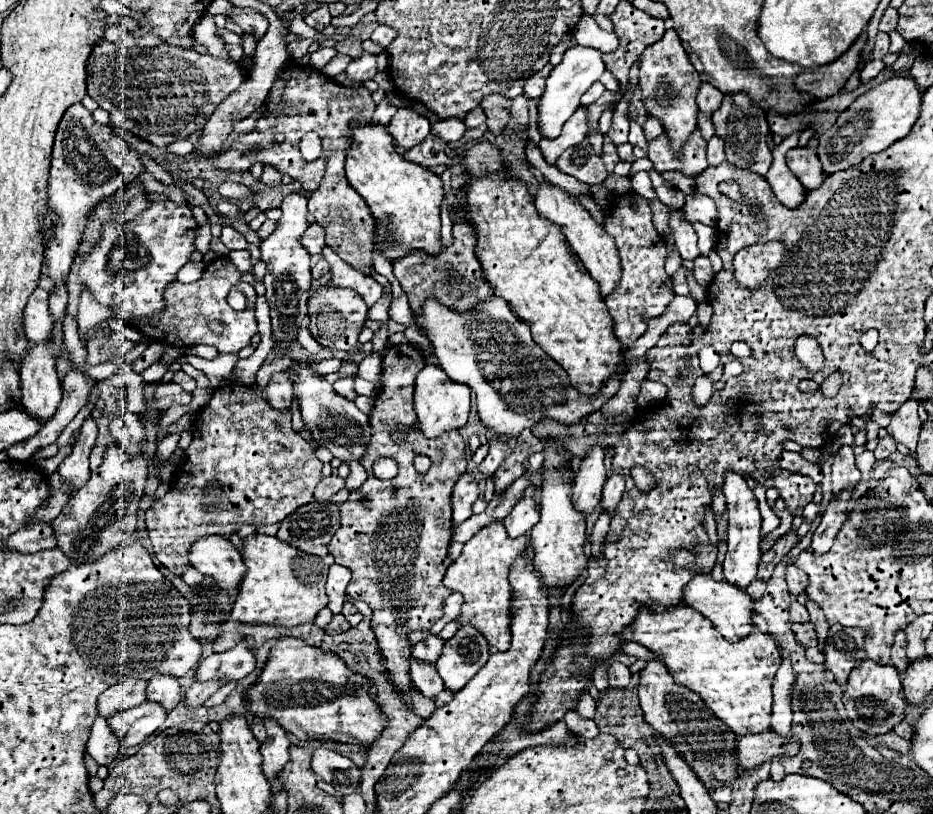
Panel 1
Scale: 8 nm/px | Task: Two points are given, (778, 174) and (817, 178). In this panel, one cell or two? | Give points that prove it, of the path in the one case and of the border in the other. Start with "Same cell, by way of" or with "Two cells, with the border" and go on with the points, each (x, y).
Two cells, with the border (797, 147), (792, 148), (786, 154), (786, 164), (790, 167), (790, 172), (794, 174), (794, 176), (802, 183), (802, 186), (807, 191)

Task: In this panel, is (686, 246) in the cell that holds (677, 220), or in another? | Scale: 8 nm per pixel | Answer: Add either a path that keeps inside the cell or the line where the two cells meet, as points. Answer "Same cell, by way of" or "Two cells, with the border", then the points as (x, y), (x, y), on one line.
Same cell, by way of (679, 233)

